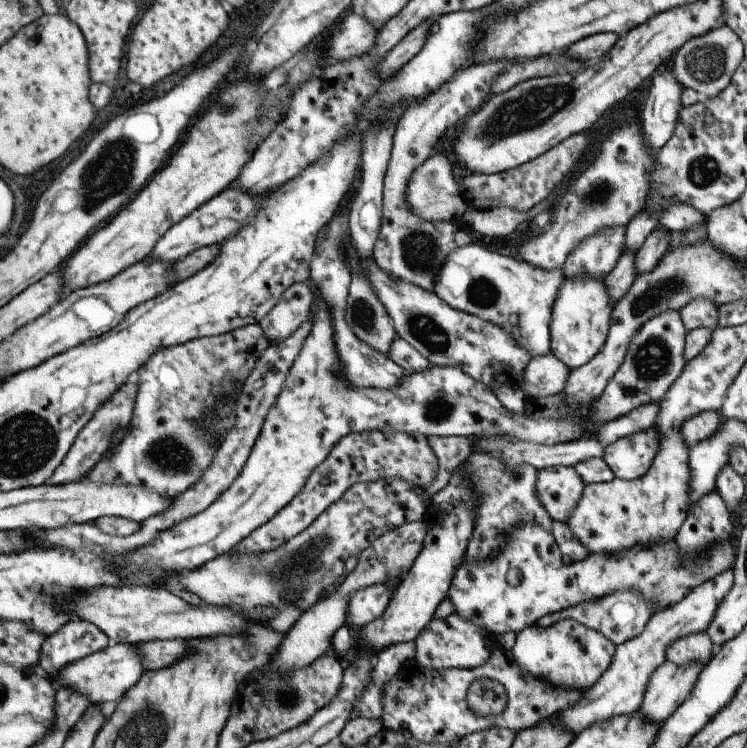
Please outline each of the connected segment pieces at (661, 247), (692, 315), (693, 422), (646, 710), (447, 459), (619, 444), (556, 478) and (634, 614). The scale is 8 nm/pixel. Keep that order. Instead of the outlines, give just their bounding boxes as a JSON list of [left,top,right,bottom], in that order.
[[635,225,670,275],[678,299,719,331],[679,411,722,447],[637,660,703,724],[423,436,477,502],[602,426,658,479],[535,466,584,522],[536,591,655,646]]

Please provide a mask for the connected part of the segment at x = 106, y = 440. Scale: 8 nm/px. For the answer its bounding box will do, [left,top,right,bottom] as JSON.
[47,377,138,485]

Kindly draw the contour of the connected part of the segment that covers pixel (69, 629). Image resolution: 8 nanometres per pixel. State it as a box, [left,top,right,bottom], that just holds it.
[35,619,108,678]

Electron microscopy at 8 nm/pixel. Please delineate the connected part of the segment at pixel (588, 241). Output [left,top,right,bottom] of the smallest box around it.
[561,224,626,276]

